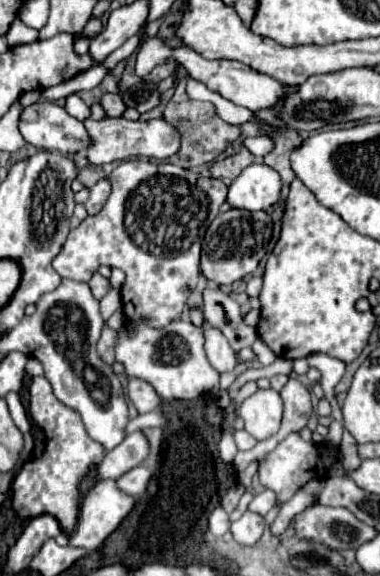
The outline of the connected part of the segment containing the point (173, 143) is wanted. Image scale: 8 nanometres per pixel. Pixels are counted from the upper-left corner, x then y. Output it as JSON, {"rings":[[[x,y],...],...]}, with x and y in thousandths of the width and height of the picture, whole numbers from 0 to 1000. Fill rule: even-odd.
{"rings":[[[279,205],[279,208],[221,208],[226,229],[237,233],[237,253],[226,260],[226,271],[242,285],[263,288],[279,281],[300,281],[300,278],[337,278],[353,271],[389,271],[389,274],[416,274],[416,278],[437,278],[447,271],[458,271],[474,257],[474,240],[468,229],[432,212],[426,205],[416,208],[332,208],[332,205]]]}

